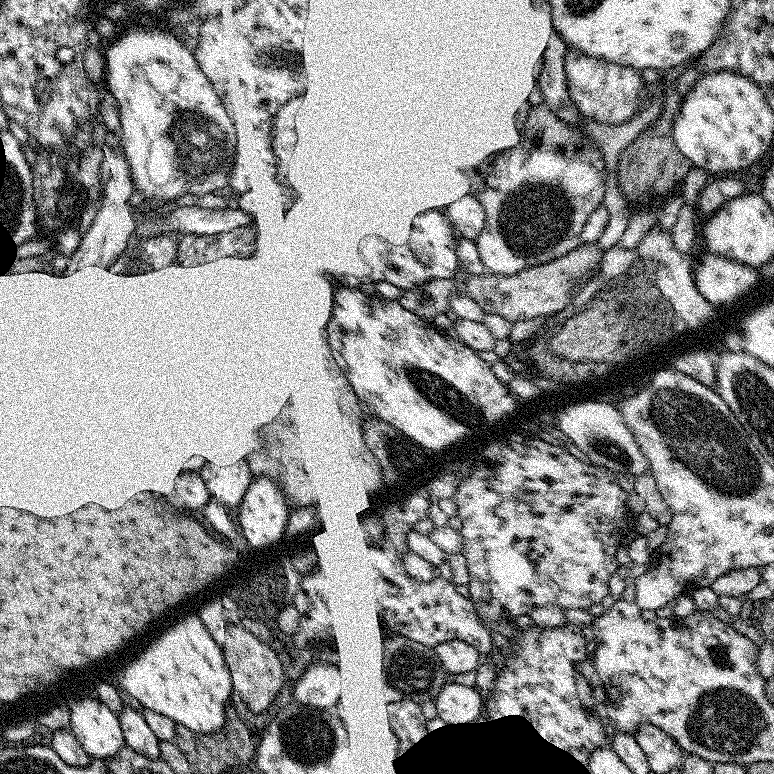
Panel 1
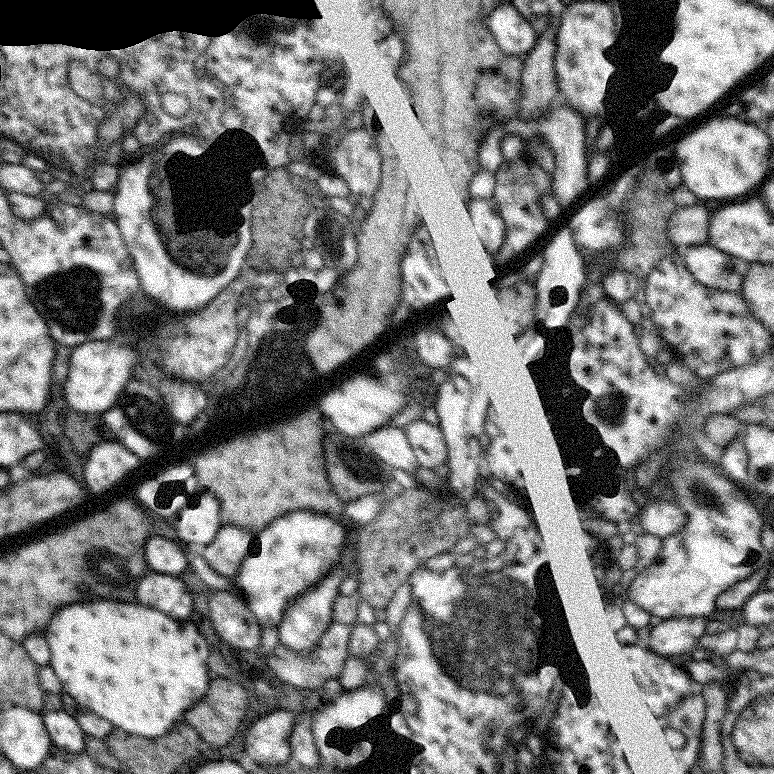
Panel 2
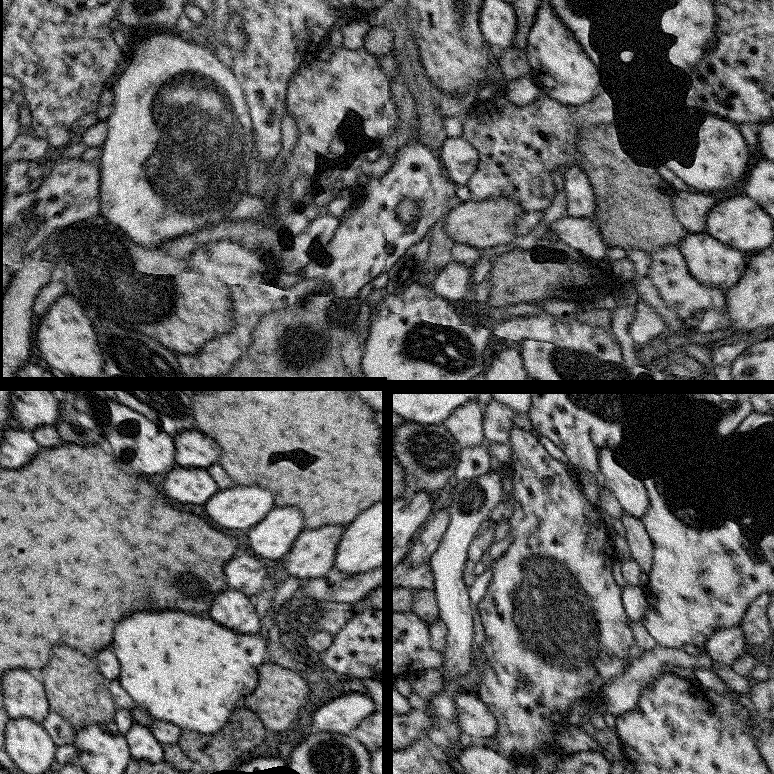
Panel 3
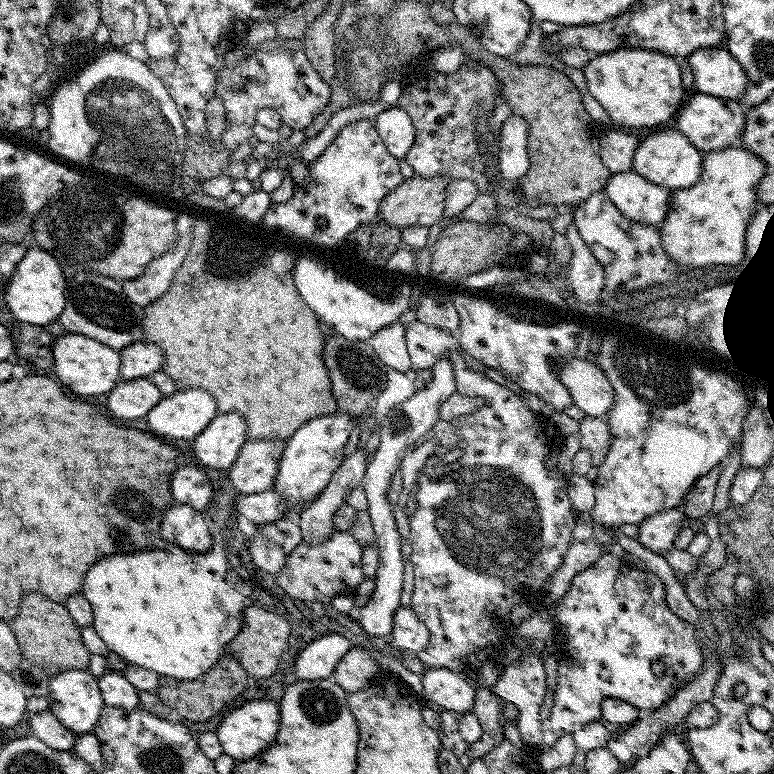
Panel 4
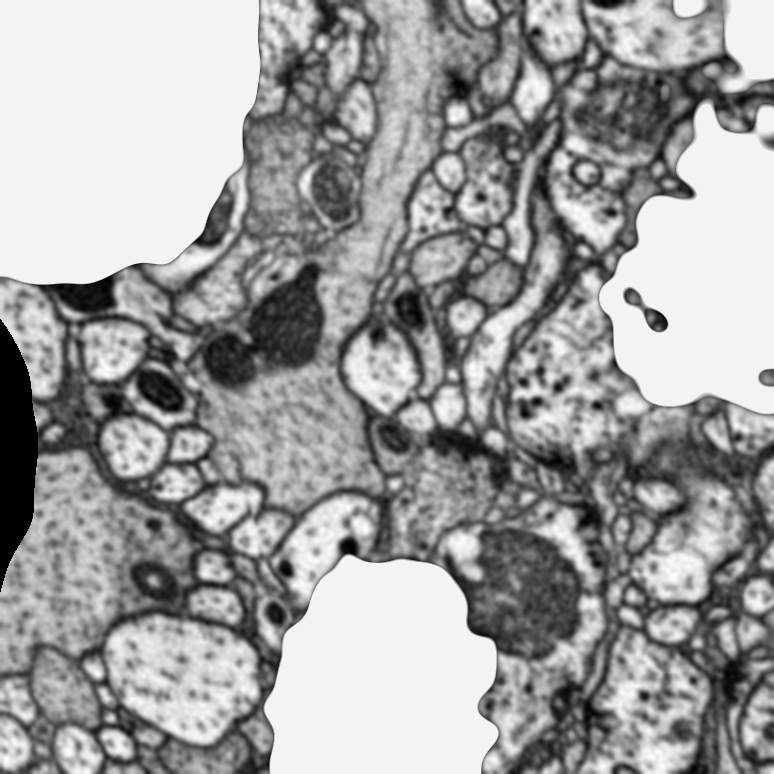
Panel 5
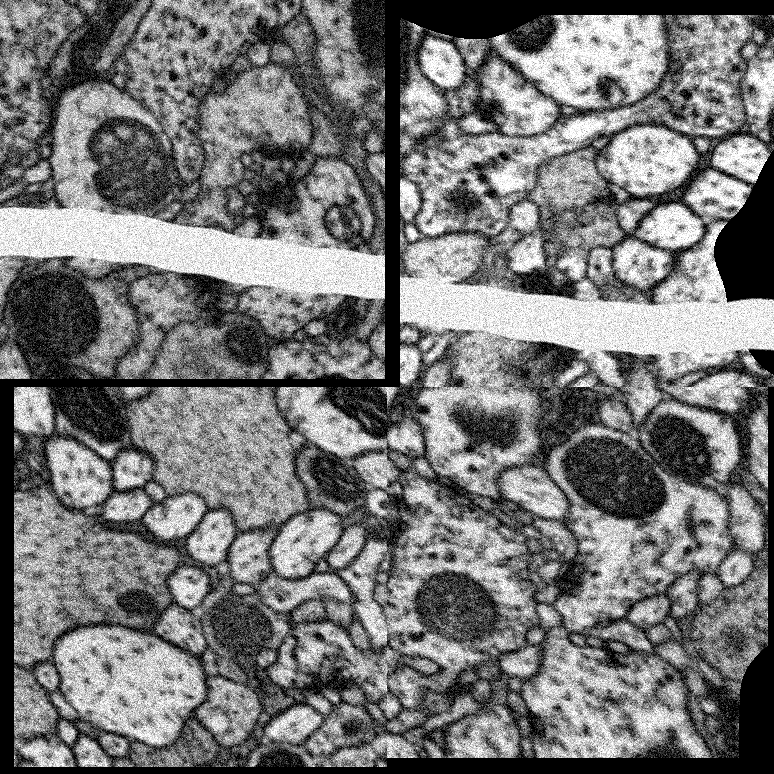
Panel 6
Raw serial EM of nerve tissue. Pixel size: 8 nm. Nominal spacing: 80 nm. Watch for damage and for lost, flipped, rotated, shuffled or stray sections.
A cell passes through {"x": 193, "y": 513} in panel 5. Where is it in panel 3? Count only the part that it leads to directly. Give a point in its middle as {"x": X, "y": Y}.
{"x": 240, "y": 508}

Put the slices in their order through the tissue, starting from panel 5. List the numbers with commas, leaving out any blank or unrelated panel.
5, 2, 4, 3, 6, 1

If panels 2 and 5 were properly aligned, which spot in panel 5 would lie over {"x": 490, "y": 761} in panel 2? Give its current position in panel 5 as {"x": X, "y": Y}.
{"x": 527, "y": 719}

